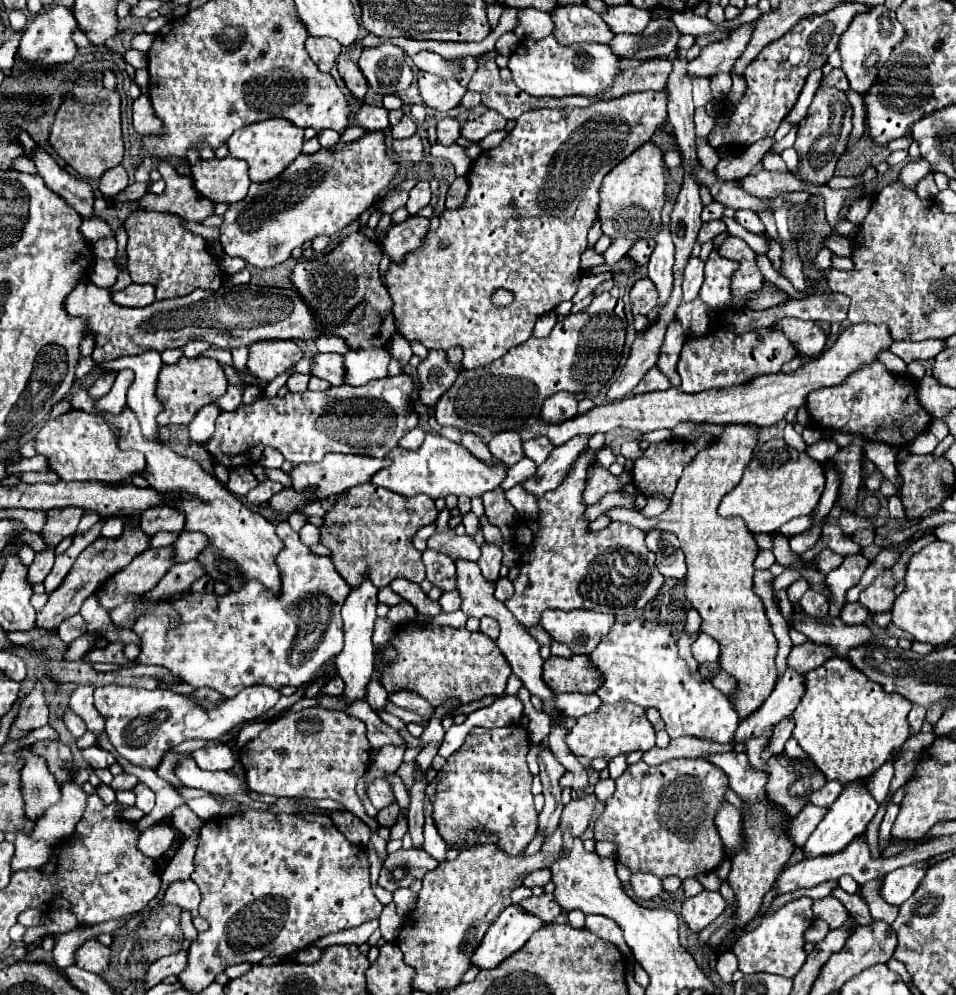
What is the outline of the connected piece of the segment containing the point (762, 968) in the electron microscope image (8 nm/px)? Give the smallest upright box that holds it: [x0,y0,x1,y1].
[732,898,814,978]

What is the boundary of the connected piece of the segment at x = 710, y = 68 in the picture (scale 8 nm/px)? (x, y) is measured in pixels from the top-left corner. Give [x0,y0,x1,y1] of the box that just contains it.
[688,24,754,78]

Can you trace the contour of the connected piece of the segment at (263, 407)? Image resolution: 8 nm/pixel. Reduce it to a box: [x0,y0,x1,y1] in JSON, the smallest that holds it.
[202,374,418,470]

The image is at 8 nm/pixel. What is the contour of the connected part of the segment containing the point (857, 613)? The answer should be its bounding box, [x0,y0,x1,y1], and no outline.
[840,602,870,624]

